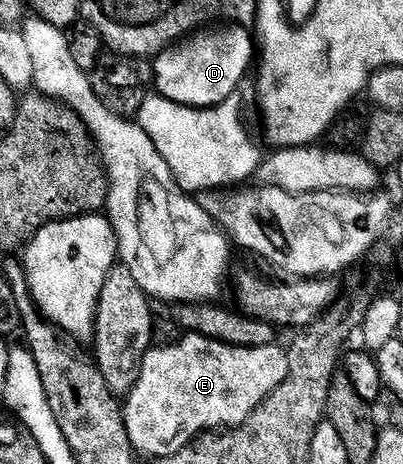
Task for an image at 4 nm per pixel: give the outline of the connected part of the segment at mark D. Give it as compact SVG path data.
M227 25L224 31L201 33L201 47L190 47L187 43L185 63L179 63L179 79L177 75L163 75L163 83L157 88L158 94L183 107L196 109L215 109L223 103L243 83L247 70L252 70L251 58L257 55L257 47L253 35L246 26Z

